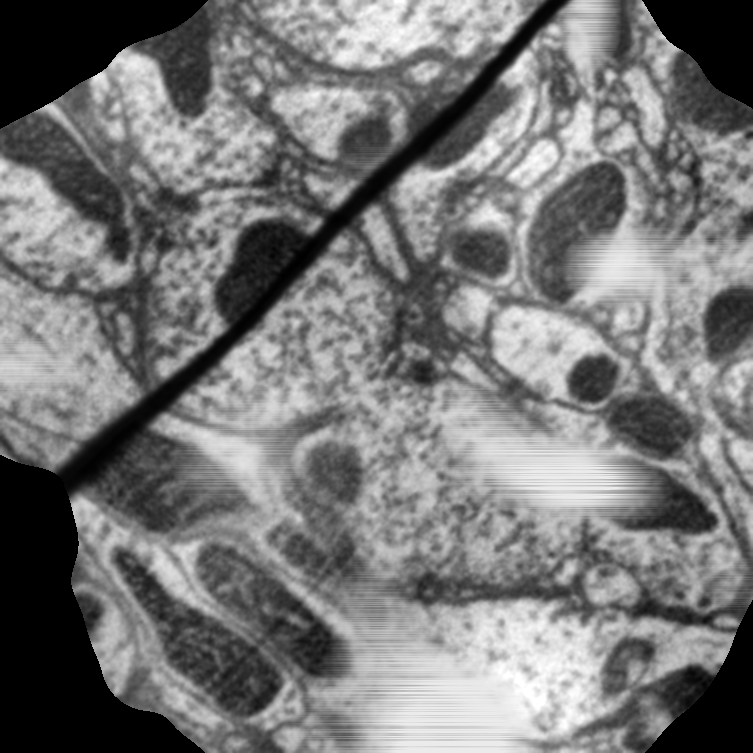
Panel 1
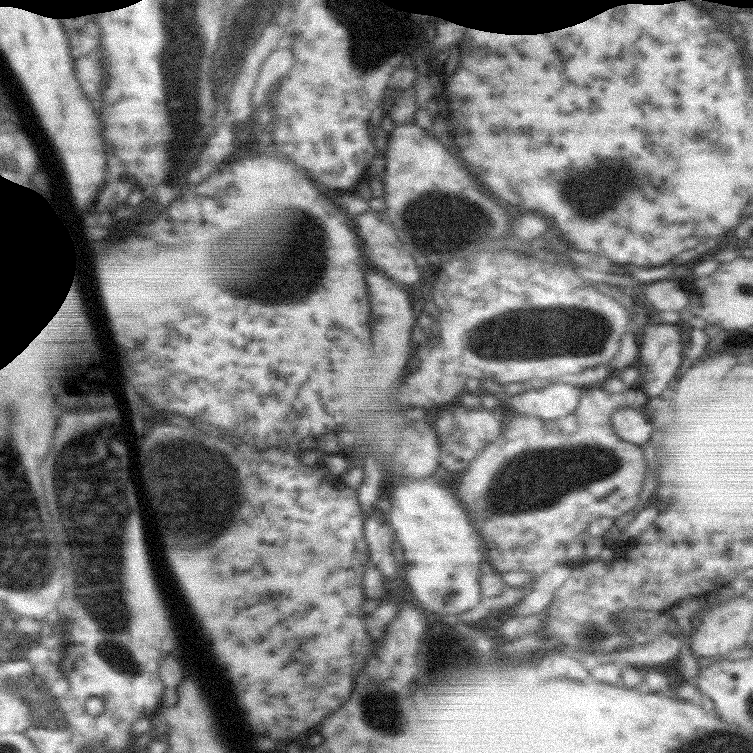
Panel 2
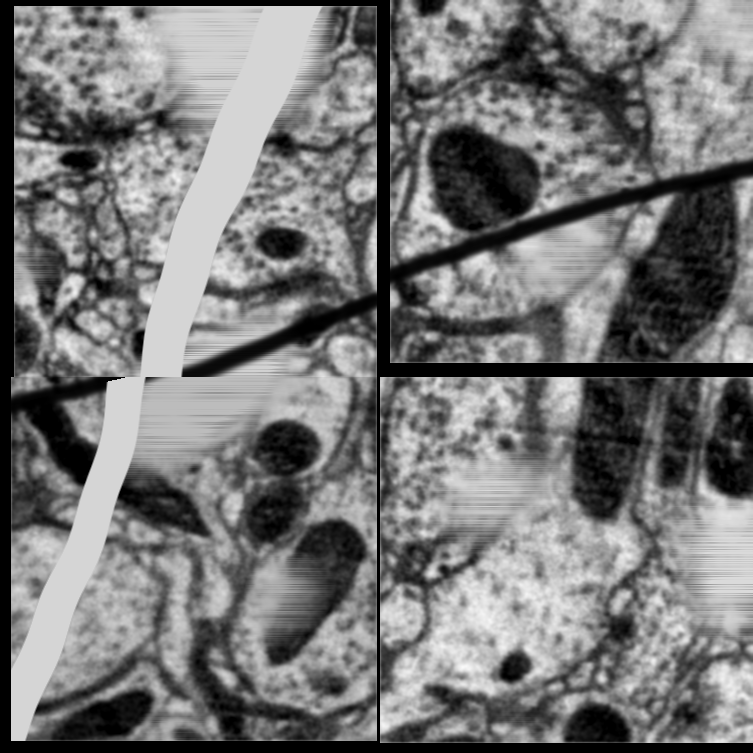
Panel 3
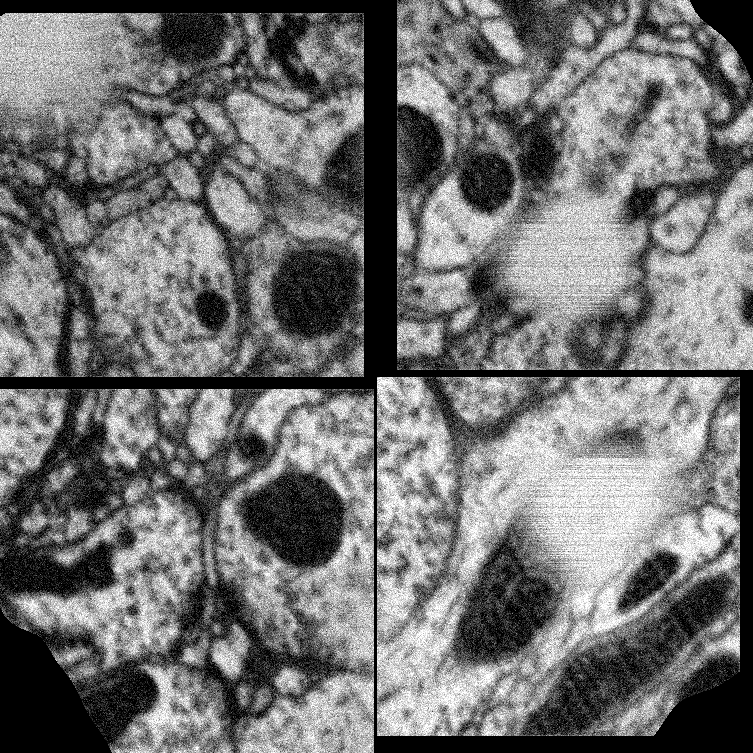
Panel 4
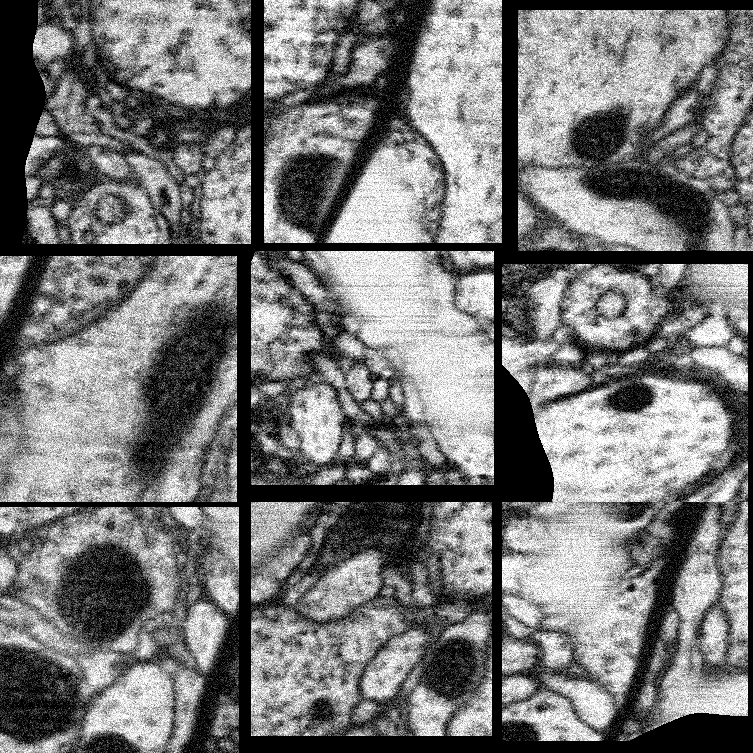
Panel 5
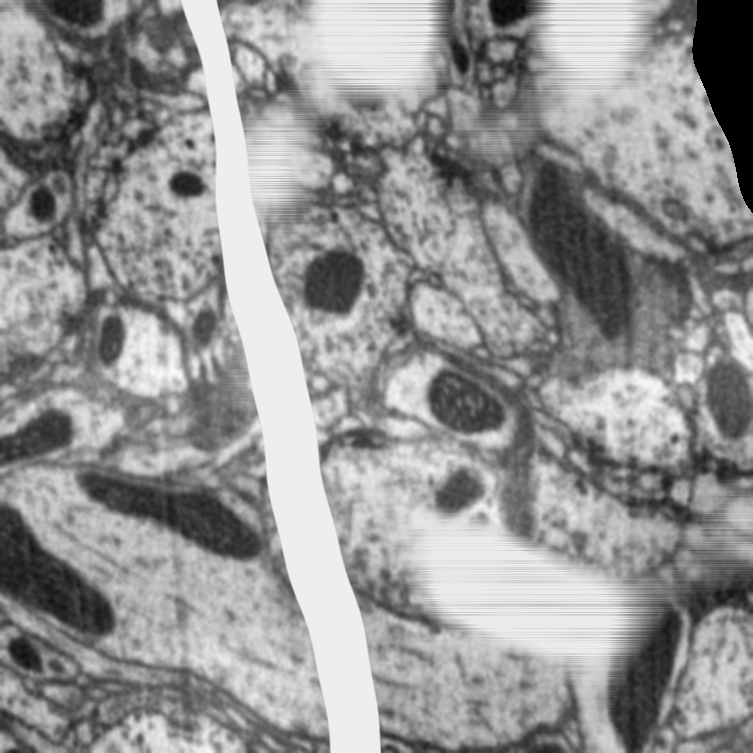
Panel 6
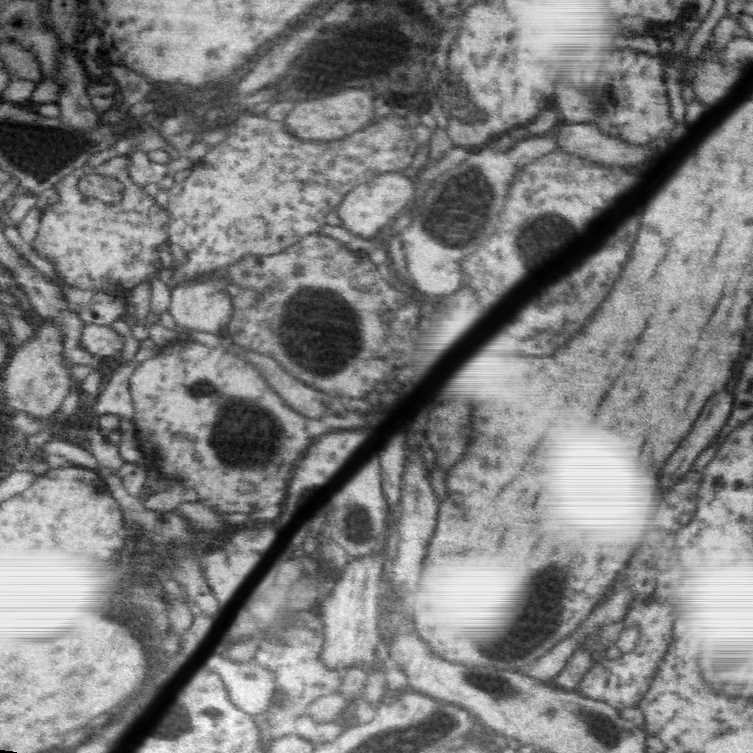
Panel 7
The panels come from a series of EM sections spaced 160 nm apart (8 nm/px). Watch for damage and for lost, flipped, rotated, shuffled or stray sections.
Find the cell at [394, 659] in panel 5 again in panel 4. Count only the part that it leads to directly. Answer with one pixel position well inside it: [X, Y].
[208, 427]

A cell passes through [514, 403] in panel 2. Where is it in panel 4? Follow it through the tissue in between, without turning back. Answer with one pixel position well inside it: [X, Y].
[230, 204]

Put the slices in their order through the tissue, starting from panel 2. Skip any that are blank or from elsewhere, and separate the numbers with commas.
2, 1, 3, 4, 5, 7, 6

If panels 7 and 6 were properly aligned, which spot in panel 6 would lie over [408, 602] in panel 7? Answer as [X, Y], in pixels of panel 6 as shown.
[9, 463]

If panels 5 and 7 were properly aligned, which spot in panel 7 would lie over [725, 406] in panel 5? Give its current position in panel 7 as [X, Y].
[155, 633]

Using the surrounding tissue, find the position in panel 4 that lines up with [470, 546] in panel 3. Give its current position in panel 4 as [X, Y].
[654, 315]

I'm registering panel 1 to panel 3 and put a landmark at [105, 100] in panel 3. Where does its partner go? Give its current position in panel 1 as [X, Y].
[504, 1]

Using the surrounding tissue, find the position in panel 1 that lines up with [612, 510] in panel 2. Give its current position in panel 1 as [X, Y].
[654, 208]

